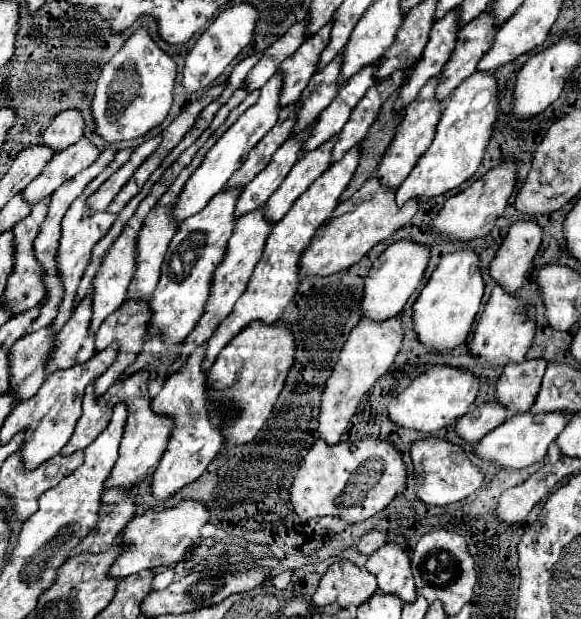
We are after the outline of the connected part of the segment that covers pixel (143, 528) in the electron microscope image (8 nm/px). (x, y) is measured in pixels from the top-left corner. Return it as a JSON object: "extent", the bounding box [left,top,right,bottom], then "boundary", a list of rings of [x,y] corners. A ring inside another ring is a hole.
{"extent":[111,500,209,576],"boundary":[[[181,500],[177,506],[155,510],[149,508],[141,516],[135,516],[127,528],[121,532],[123,542],[131,542],[131,550],[115,560],[111,566],[111,574],[115,576],[131,576],[147,568],[157,566],[175,566],[175,562],[183,562],[193,544],[197,544],[201,528],[209,522],[209,508],[199,500]]]}

